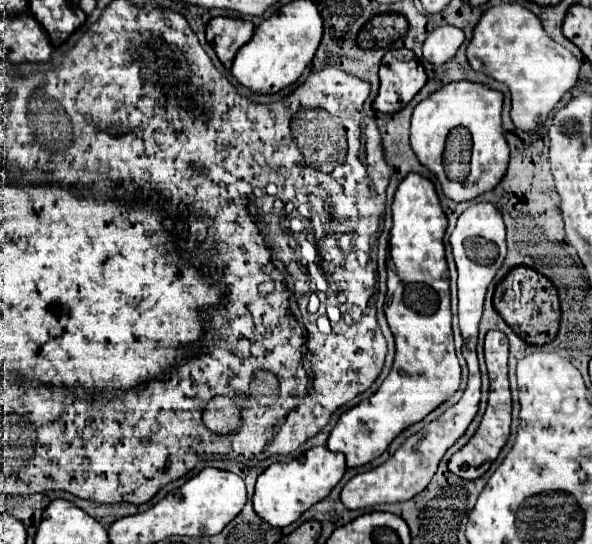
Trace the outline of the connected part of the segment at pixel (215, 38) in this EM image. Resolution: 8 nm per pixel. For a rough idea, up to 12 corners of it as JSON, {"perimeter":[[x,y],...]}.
{"perimeter":[[211,18],[207,42],[229,70],[253,36],[253,22]]}

